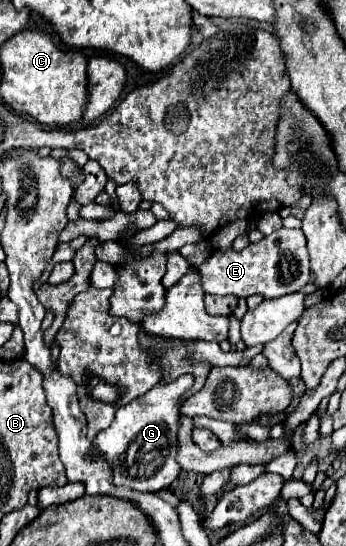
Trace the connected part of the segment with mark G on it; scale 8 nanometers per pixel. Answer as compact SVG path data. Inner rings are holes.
M188 375L170 383L162 381L148 393L124 405L122 409L128 409L124 415L122 409L118 409L112 425L98 433L92 443L92 453L102 453L110 461L116 485L152 493L158 489L168 489L170 483L178 477L180 465L176 465L176 437L180 425L180 407L184 403L184 395L190 389L192 377Z

